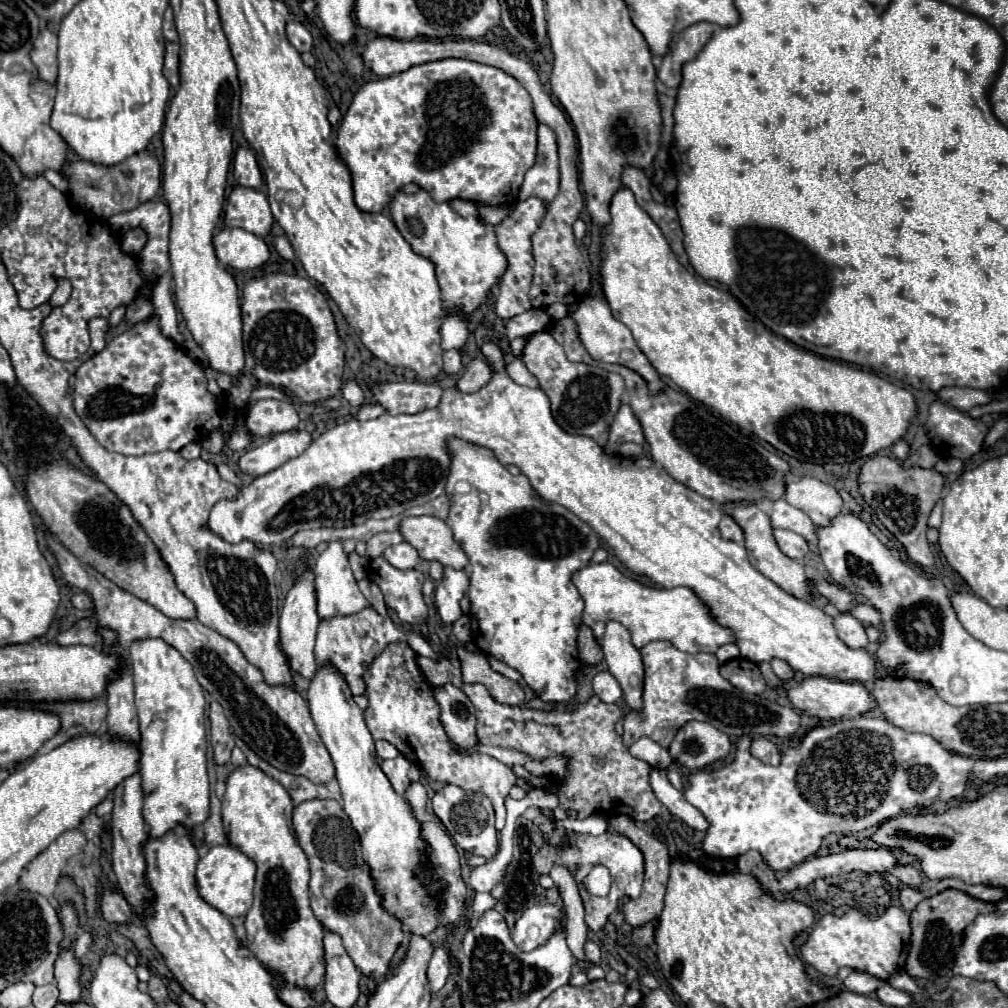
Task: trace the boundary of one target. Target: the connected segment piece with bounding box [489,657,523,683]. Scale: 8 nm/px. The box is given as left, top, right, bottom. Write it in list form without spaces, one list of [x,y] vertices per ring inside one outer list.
[[[489,657],[489,663],[491,663],[491,667],[495,669],[495,671],[499,671],[501,675],[505,675],[505,677],[509,677],[509,679],[515,679],[517,683],[523,683],[523,677],[515,671],[515,669],[511,669],[511,667],[507,667],[505,663],[501,663],[501,661],[495,661],[493,657]]]

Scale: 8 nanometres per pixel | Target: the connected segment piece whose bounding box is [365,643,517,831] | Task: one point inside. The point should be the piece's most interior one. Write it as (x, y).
(402, 710)

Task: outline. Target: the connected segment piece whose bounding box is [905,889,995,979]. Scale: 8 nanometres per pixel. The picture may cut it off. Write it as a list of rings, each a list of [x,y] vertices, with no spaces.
[[[947,889],[929,899],[923,899],[917,905],[917,909],[911,913],[911,949],[905,961],[905,971],[911,977],[921,977],[921,979],[935,979],[951,973],[957,949],[963,939],[963,929],[979,913],[991,913],[993,909],[995,909],[993,903],[973,899],[967,893],[955,889]]]

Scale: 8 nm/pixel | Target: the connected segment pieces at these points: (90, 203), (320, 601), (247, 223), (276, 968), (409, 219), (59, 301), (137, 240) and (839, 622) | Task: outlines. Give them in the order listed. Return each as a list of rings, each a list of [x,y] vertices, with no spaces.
[[[149,151],[135,153],[127,157],[123,163],[113,165],[113,167],[89,163],[89,161],[69,163],[65,165],[63,173],[69,177],[71,195],[75,197],[79,207],[83,207],[85,211],[101,219],[139,207],[141,203],[149,201],[151,195],[155,195],[161,187],[161,165],[155,157],[149,155]]]
[[[329,543],[327,549],[317,557],[315,561],[315,595],[317,595],[317,615],[321,621],[331,619],[331,617],[343,617],[343,615],[355,615],[369,607],[367,599],[357,587],[357,581],[351,573],[347,553],[343,551],[341,543]]]
[[[235,187],[227,197],[223,221],[227,227],[241,227],[253,235],[267,237],[273,225],[273,215],[267,197],[261,191]]]
[[[245,765],[237,767],[227,781],[227,791],[223,797],[223,825],[229,827],[229,843],[243,851],[255,865],[255,899],[245,917],[245,943],[251,953],[267,967],[271,973],[279,973],[287,985],[301,987],[305,991],[315,991],[315,987],[323,981],[325,973],[325,951],[323,951],[323,925],[315,919],[309,907],[309,861],[299,847],[295,833],[289,825],[293,813],[293,803],[289,793],[261,769]]]
[[[425,189],[411,195],[397,191],[391,201],[391,217],[411,249],[433,261],[445,309],[459,307],[465,315],[471,315],[507,267],[507,259],[497,247],[493,225],[479,219],[475,203],[463,199],[435,203]]]
[[[59,279],[57,281],[59,285],[57,285],[57,289],[55,289],[55,293],[53,293],[53,297],[51,297],[51,305],[63,305],[67,299],[69,299],[69,295],[71,295],[71,283],[67,279]]]
[[[129,229],[121,239],[121,249],[123,253],[137,257],[145,247],[145,243],[147,243],[147,233],[143,229]]]
[[[841,613],[835,617],[835,629],[837,629],[839,639],[853,649],[867,647],[867,643],[869,643],[869,639],[865,635],[865,625],[849,613]]]

